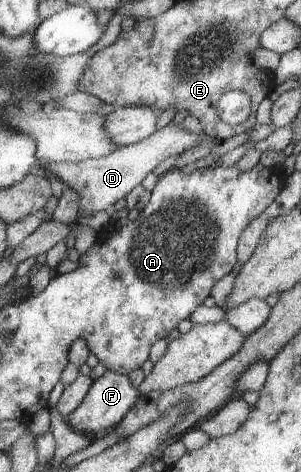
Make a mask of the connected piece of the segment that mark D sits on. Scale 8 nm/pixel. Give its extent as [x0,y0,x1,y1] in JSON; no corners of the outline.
[35,123,202,215]

